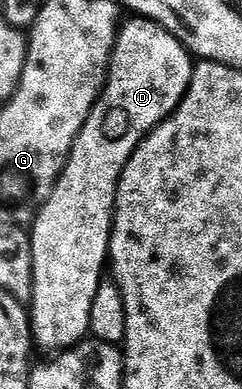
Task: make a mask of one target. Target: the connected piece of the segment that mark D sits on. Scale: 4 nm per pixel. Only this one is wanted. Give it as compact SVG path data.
M132 18L128 25L121 27L116 33L116 44L112 49L112 58L108 65L108 79L100 93L96 97L96 104L92 112L86 118L82 130L76 135L76 141L72 143L72 151L68 154L68 160L64 163L64 171L56 177L56 185L52 188L52 193L48 195L48 200L42 205L36 214L35 220L30 225L30 239L32 241L32 295L30 297L30 323L32 325L32 338L37 349L56 348L55 350L67 350L76 347L89 335L90 326L90 306L94 302L94 294L100 289L102 277L105 275L108 262L108 242L112 237L112 215L116 213L116 187L120 181L120 172L126 166L126 162L131 158L132 152L139 145L141 140L157 128L169 114L178 107L188 89L188 83L192 80L192 70L194 67L193 57L186 51L179 42L174 39L165 28L159 28L152 20L143 18Z

